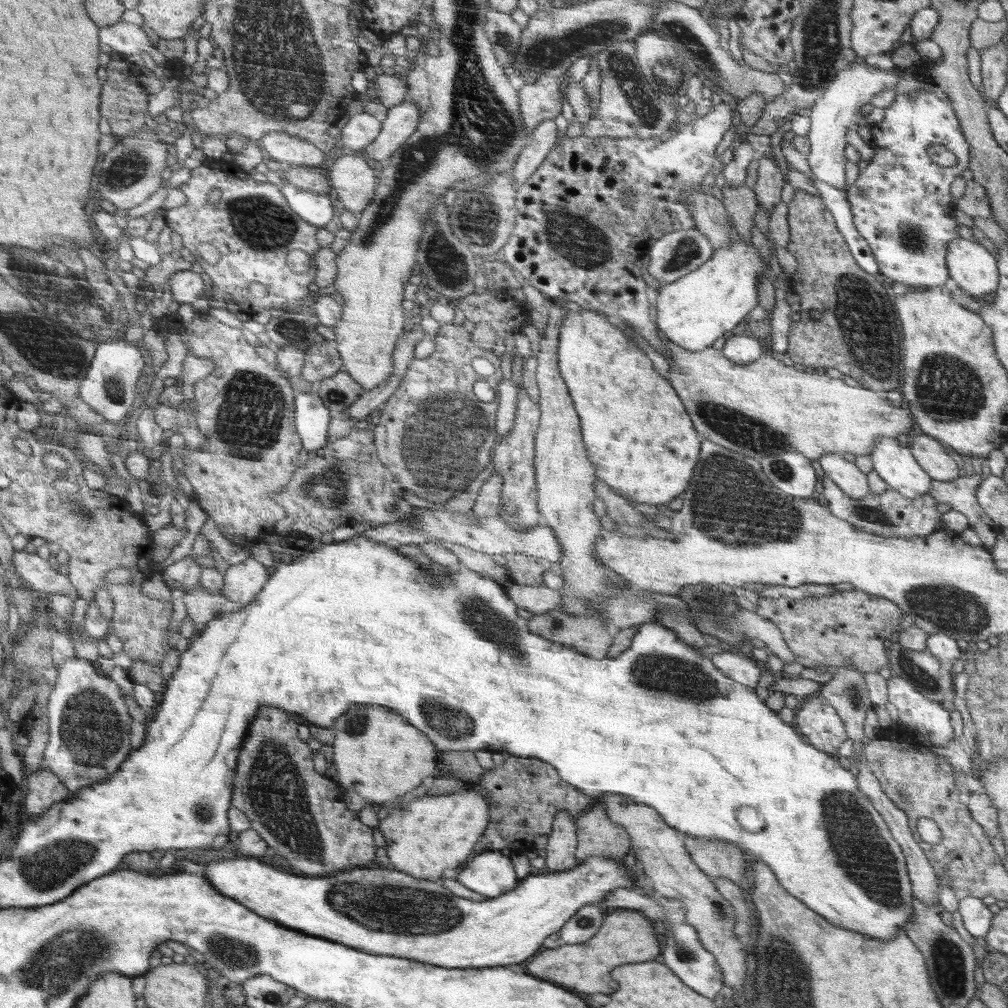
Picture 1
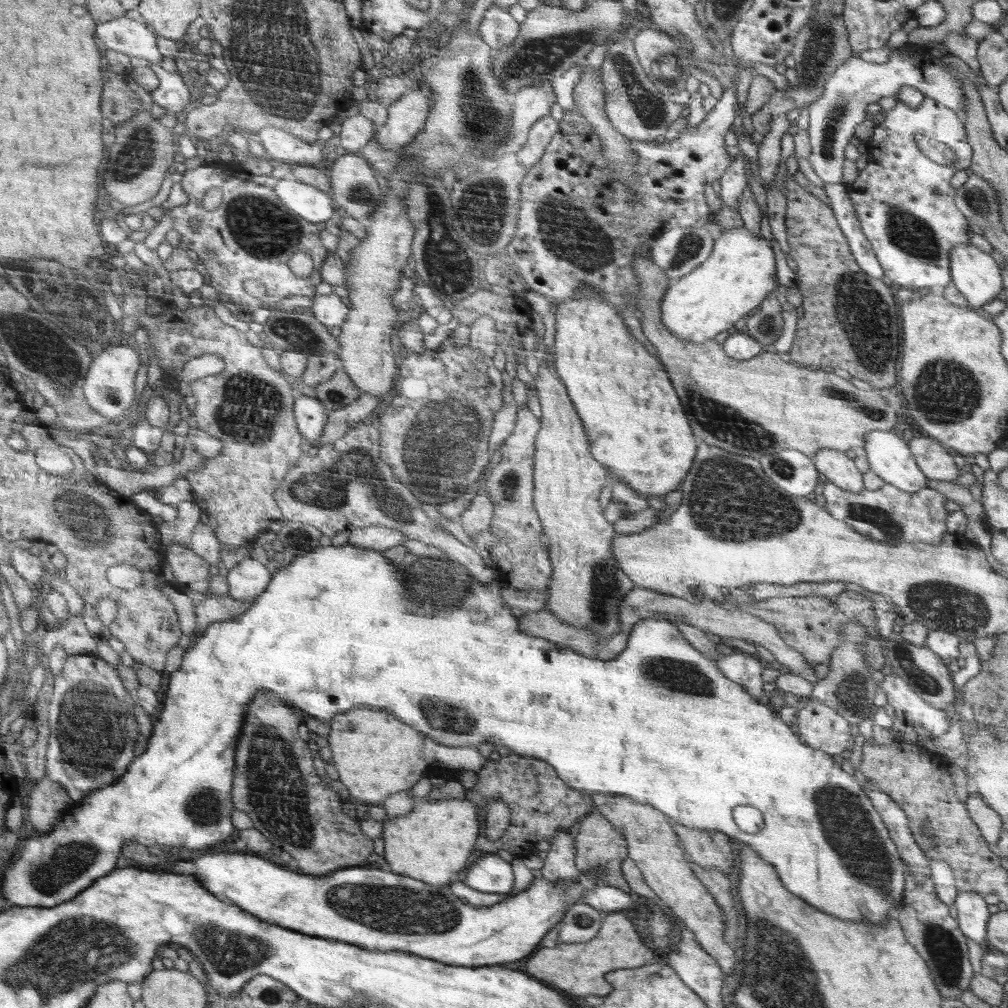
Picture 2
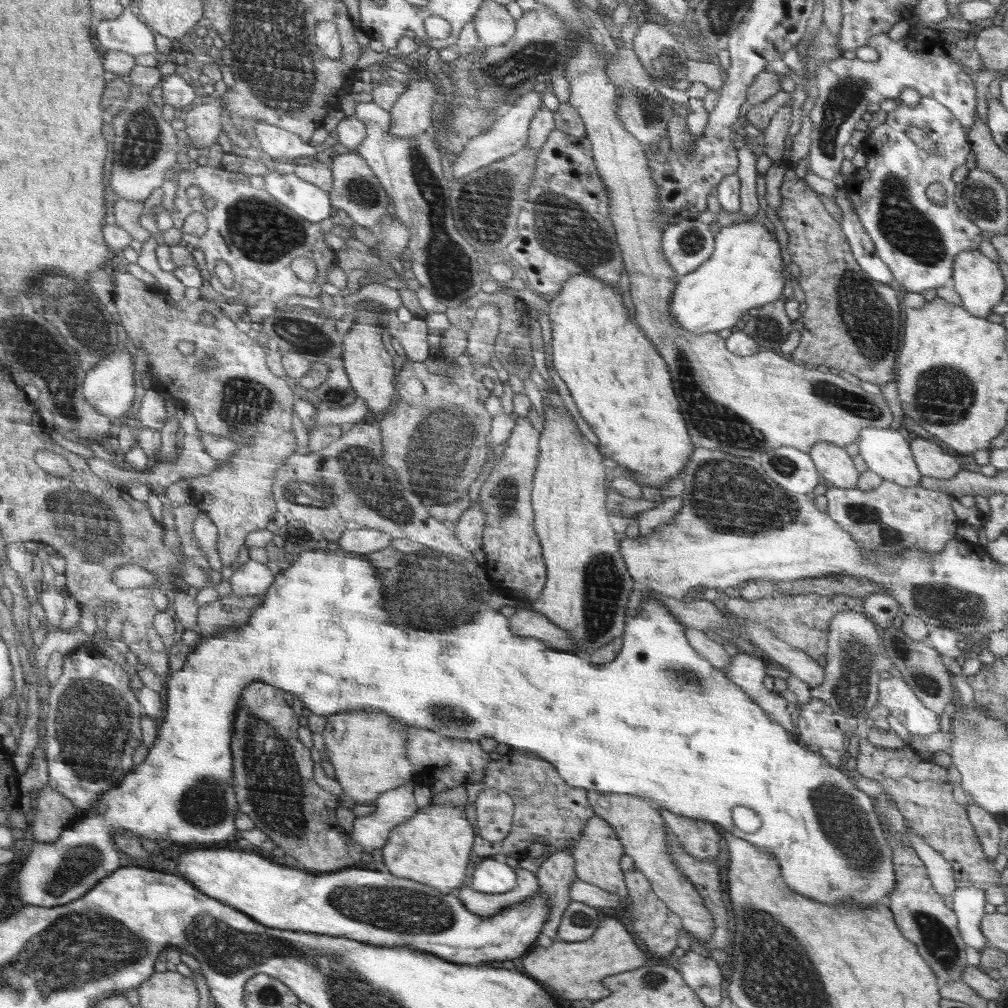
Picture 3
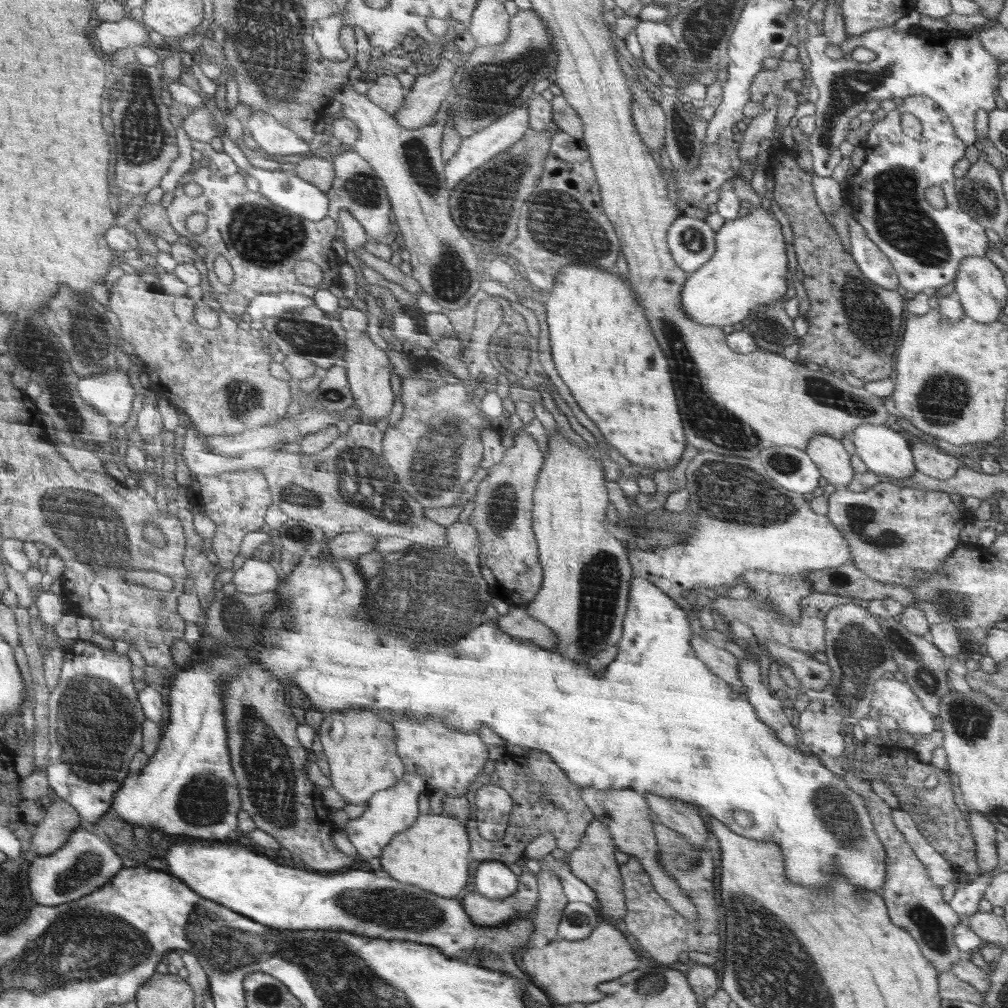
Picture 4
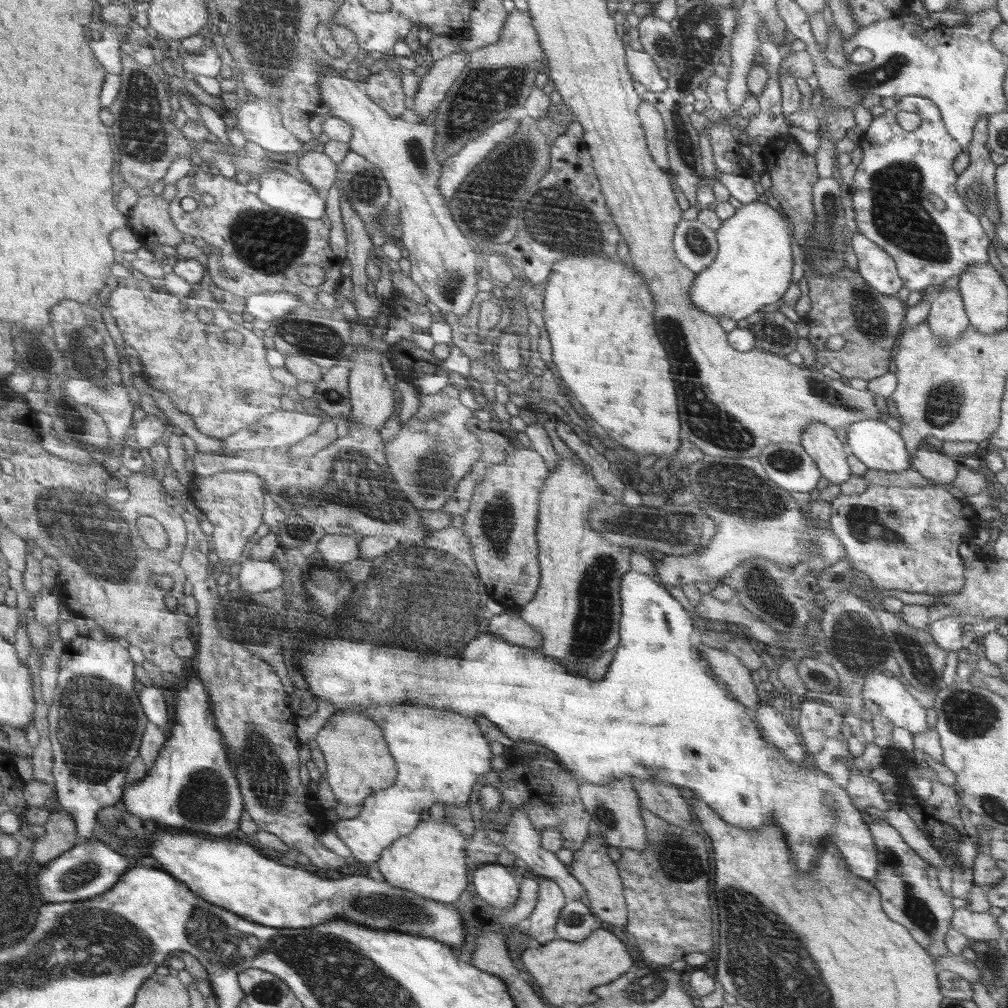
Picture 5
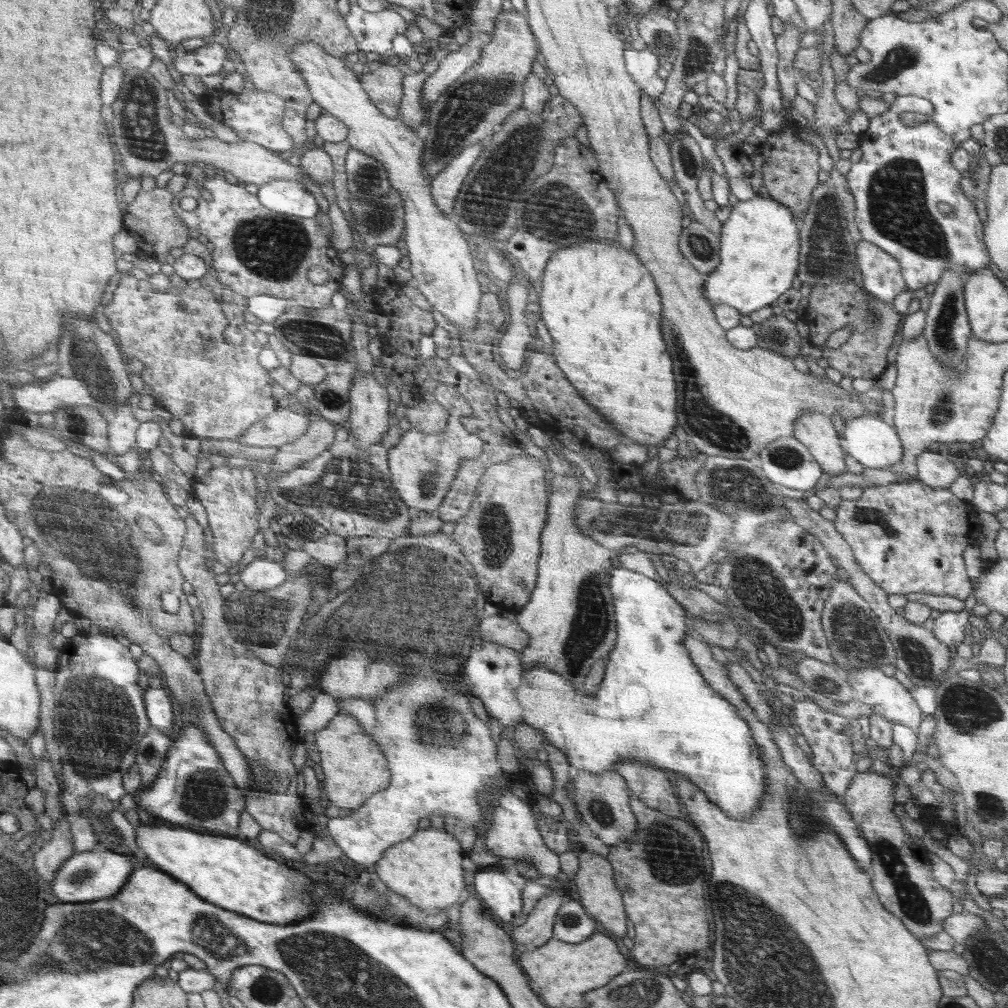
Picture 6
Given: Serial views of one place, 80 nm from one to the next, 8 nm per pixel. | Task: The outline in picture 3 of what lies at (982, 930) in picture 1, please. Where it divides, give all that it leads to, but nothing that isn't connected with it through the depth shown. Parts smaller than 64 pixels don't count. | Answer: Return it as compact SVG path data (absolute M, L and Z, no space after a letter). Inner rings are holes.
M977 886L957 888L952 894L952 908L958 912L958 931L967 945L978 950L988 945L981 931L986 903L985 891Z

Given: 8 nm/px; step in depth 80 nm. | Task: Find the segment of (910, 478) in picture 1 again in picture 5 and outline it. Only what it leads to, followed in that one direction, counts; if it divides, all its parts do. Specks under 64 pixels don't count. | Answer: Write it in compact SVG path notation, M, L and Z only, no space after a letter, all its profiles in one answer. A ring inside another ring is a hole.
M878 419L856 422L847 429L846 440L848 440L849 451L867 468L886 472L904 472L912 467L910 452L906 448L901 433L895 432L884 421Z

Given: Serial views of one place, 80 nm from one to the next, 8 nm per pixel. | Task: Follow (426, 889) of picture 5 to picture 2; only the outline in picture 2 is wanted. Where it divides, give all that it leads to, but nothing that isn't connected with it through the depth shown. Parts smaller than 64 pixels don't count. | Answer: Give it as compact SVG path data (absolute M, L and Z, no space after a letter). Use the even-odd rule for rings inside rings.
M468 799L417 800L408 815L389 820L384 828L385 859L390 870L423 883L448 887L474 850L480 832L480 814Z

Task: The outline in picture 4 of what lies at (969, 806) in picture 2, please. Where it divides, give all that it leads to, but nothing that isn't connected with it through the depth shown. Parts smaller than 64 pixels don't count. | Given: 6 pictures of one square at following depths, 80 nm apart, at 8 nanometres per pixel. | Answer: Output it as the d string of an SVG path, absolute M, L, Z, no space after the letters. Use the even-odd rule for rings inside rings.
M971 809L969 816L973 839L977 845L977 864L981 868L981 875L986 876L993 870L999 870L1000 860L997 853L996 831L980 811Z

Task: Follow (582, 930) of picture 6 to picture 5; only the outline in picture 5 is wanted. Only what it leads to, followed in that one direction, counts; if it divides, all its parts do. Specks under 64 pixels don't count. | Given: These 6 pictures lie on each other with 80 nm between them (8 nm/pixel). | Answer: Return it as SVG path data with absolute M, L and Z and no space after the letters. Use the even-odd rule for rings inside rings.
M567 900L557 922L556 936L570 942L580 942L602 926L603 920L594 916L586 902Z

